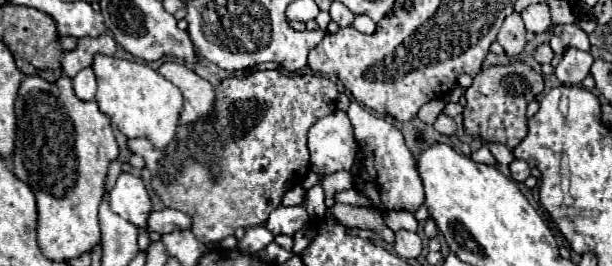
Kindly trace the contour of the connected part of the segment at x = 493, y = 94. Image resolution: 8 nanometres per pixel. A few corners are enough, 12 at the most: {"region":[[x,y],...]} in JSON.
{"region":[[529,65],[481,69],[465,91],[463,127],[517,147],[525,109],[543,91]]}

